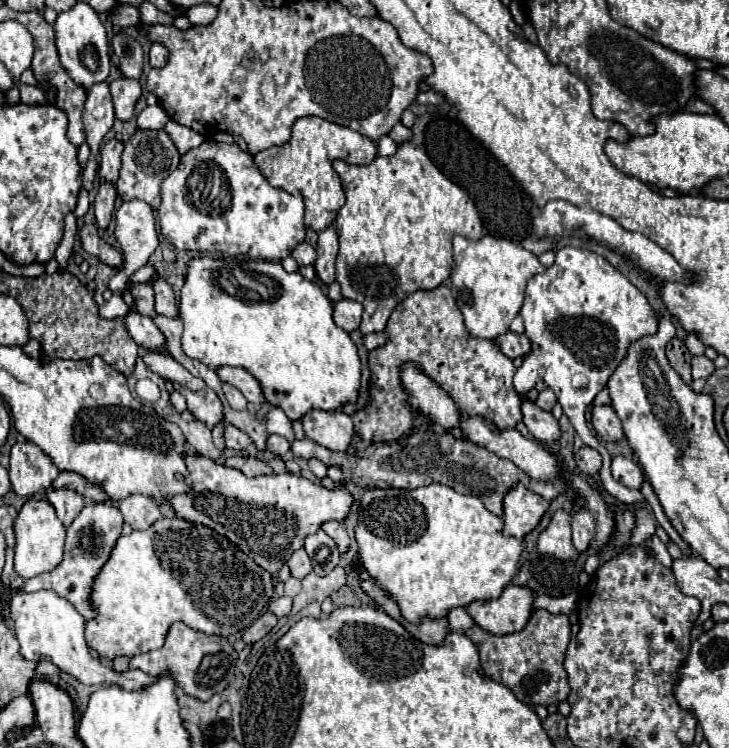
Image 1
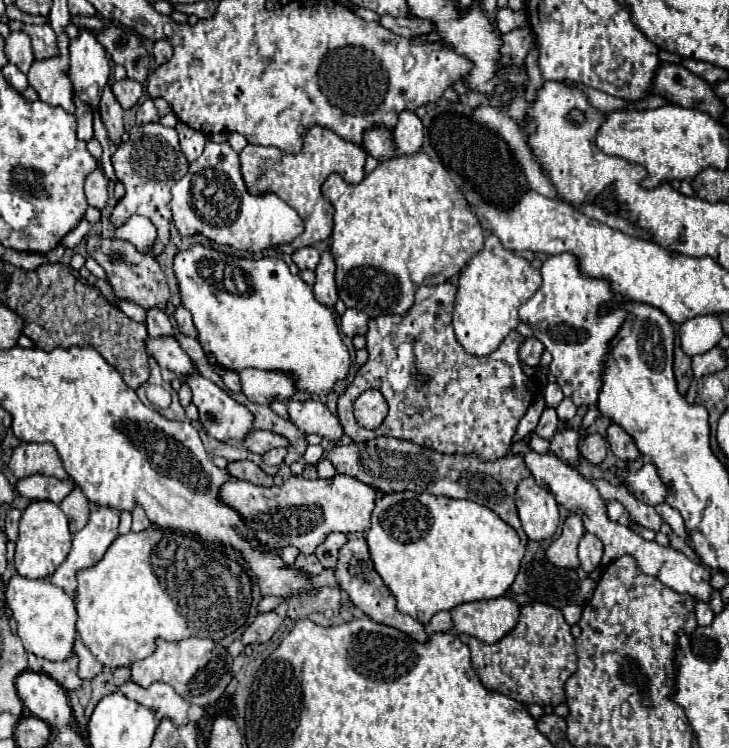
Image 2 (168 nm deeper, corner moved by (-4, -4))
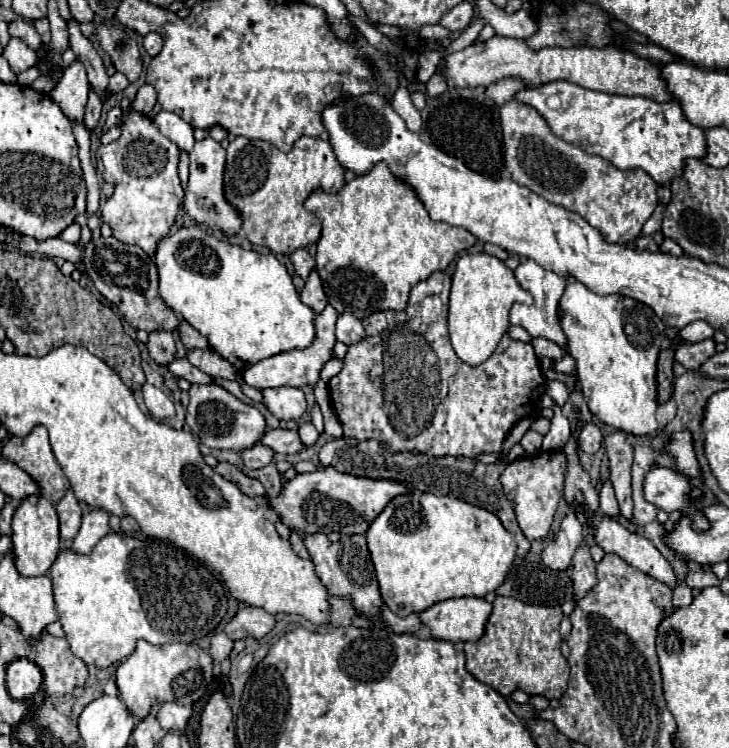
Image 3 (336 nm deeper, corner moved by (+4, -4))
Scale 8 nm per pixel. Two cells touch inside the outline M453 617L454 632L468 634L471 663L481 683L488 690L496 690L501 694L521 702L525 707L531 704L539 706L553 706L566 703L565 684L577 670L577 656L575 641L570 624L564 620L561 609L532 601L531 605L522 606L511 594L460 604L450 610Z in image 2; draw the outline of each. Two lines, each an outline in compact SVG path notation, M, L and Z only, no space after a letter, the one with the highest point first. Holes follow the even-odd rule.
M511 594L460 604L450 610L454 632L468 634L486 644L495 644L519 622L521 608Z
M532 601L531 605L522 606L519 622L516 622L516 626L512 627L507 635L500 638L499 642L486 644L471 637L468 646L473 669L475 669L475 673L477 673L485 688L505 694L516 702L521 702L525 707L529 707L531 704L539 704L542 707L557 707L561 703L566 703L565 684L577 670L575 641L570 624L564 620L561 609L542 602Z

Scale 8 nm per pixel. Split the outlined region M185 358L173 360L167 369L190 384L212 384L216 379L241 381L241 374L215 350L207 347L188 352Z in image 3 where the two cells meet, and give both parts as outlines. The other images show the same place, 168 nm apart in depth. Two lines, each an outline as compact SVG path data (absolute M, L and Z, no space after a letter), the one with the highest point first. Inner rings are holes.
M207 347L205 349L195 349L188 352L187 360L191 362L192 366L199 368L201 372L209 374L211 378L236 380L241 381L241 374L237 373L237 369L225 360L215 350Z
M179 358L173 360L171 364L168 364L167 369L178 379L185 379L190 384L212 384L215 382L214 378L211 378L209 374L201 372L199 368L191 365L191 362L187 358Z

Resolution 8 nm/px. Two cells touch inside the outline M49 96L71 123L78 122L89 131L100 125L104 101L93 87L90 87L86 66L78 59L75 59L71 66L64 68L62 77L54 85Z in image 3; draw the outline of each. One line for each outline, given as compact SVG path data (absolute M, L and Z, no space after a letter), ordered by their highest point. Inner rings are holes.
M75 59L71 66L64 68L62 77L54 85L49 96L63 110L71 123L78 122L84 125L89 89L86 66Z
M90 87L88 94L88 104L84 116L84 126L86 129L93 130L97 127L102 118L101 109L104 101L99 97L99 94L96 94L96 91L93 87Z

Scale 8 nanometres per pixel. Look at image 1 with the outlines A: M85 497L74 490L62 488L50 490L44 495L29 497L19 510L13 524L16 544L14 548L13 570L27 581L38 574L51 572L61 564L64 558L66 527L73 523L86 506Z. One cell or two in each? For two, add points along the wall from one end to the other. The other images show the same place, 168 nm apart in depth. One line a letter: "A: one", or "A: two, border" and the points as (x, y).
A: two, border (44, 495), (55, 511), (65, 527)

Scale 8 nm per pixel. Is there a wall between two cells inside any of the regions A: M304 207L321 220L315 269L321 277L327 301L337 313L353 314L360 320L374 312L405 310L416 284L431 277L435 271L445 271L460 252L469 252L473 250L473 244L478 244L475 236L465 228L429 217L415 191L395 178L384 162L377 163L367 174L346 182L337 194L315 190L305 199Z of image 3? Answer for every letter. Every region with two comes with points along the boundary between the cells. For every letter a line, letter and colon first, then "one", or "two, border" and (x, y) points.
A: one

